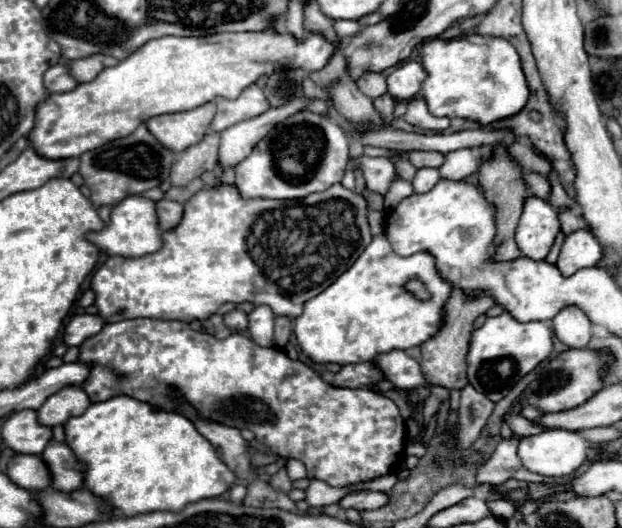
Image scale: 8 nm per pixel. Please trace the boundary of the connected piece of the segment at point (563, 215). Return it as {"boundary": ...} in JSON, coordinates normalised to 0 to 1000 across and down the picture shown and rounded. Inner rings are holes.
{"boundary":[[[926,390],[916,402],[904,402],[900,398],[900,424],[904,424],[904,439],[910,447],[920,443],[920,439],[926,439],[926,436],[932,436],[932,432],[942,432],[942,420],[936,417],[936,409],[932,409],[932,402],[929,402]]]}

